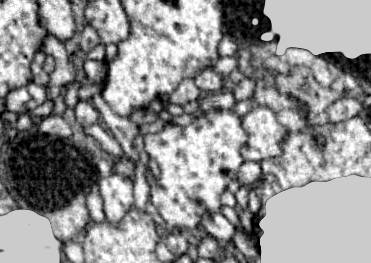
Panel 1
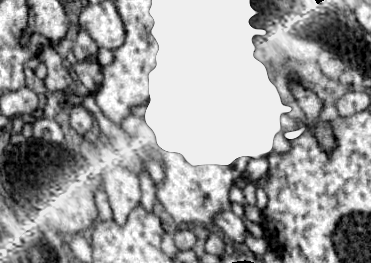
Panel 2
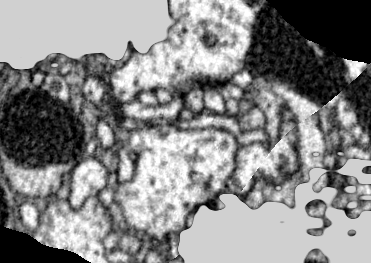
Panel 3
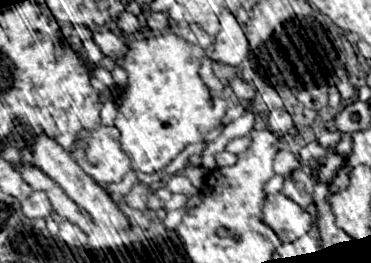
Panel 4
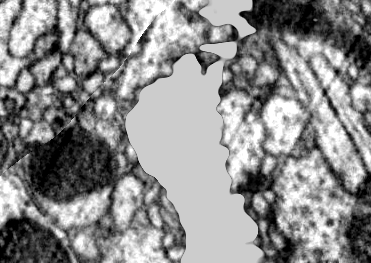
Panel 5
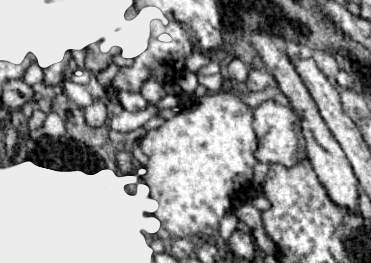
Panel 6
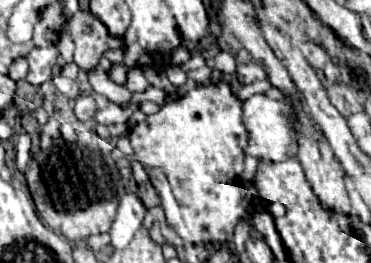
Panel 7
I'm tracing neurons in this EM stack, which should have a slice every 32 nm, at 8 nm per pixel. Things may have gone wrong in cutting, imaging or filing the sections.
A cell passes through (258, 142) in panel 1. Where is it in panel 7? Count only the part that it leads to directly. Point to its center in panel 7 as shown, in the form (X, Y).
(268, 124)

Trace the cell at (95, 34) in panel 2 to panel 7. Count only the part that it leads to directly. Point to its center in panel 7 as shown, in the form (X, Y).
(108, 8)

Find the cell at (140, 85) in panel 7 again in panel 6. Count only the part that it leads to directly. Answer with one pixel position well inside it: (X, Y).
(154, 92)

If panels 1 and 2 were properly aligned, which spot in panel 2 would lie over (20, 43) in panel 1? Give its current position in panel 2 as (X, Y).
(13, 48)

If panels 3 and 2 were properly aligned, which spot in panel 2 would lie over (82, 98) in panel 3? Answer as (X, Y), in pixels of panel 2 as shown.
(76, 132)

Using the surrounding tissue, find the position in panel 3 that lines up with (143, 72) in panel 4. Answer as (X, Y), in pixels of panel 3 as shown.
(173, 213)

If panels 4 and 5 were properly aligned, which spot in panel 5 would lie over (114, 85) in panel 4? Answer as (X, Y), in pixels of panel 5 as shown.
(251, 189)

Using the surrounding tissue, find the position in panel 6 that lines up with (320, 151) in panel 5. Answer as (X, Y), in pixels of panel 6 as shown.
(309, 159)

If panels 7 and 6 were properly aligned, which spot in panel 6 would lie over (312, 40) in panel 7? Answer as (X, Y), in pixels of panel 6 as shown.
(325, 46)

